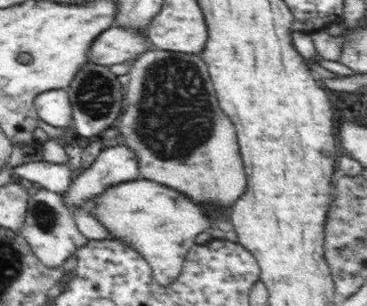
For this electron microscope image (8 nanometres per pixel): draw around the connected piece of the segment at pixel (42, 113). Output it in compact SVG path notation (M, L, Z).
M53 89L39 93L35 97L34 104L37 115L45 123L60 128L69 127L72 124L73 108L66 89Z

